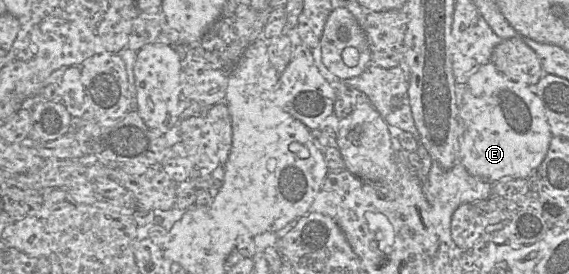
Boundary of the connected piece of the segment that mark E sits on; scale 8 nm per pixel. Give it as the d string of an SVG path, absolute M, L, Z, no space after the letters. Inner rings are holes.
M490 61L479 67L466 86L456 89L460 163L474 177L495 183L504 179L527 179L543 161L552 137L543 105L536 94L504 76Z

